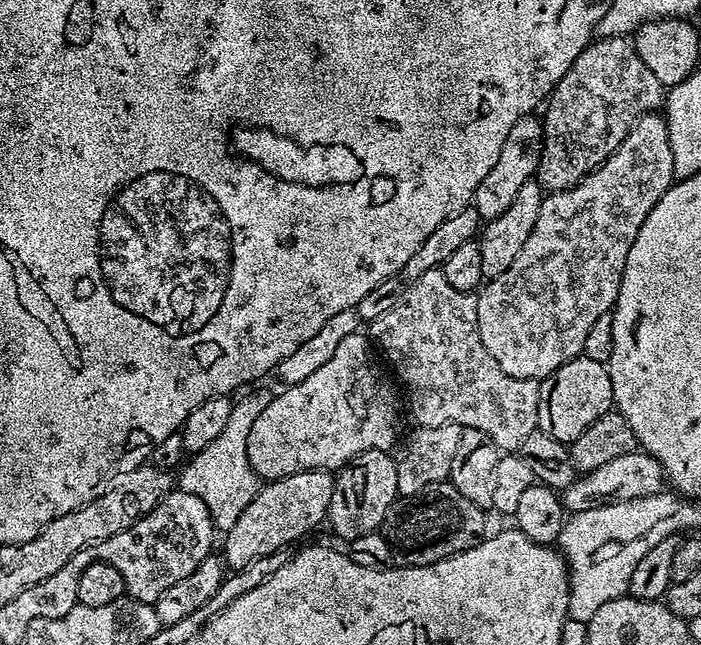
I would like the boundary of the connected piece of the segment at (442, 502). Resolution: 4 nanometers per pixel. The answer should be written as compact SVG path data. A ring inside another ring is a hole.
M451 482L434 484L413 496L400 496L388 508L382 533L397 565L413 568L442 562L459 552L465 552L485 539L485 509L470 498L462 498Z

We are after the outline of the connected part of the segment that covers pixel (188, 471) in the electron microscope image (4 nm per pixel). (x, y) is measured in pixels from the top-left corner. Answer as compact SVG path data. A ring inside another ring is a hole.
M259 388L245 391L243 393L245 396L233 403L230 418L226 421L222 434L218 434L218 438L214 438L214 442L210 442L206 450L195 453L178 472L179 491L194 494L194 498L201 500L206 510L210 510L213 529L220 531L221 528L221 533L224 534L236 525L238 518L242 515L242 510L246 510L246 506L254 502L254 498L260 493L262 487L260 475L250 466L248 439L258 414L262 414L262 410L270 406L273 393Z

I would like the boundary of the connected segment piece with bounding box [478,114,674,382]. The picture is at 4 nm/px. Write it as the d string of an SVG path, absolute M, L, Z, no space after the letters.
M649 114L628 131L620 148L614 150L602 166L573 188L545 195L538 222L534 222L534 230L530 238L526 238L522 254L518 254L506 274L498 274L498 278L487 281L478 296L478 332L482 346L486 346L490 358L494 358L506 374L519 380L539 382L583 353L590 326L616 307L626 258L630 246L634 246L634 238L638 238L638 230L642 230L642 222L646 222L658 198L666 194L673 182L674 150L670 150L668 121L663 115Z

